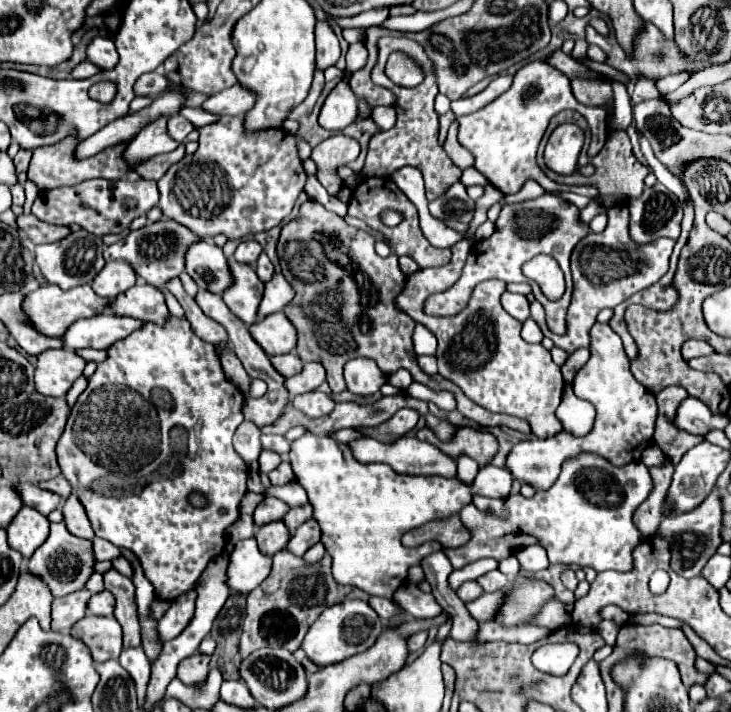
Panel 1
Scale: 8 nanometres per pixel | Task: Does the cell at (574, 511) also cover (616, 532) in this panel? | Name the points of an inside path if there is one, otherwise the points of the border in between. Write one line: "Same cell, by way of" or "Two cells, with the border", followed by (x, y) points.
Same cell, by way of (597, 516)

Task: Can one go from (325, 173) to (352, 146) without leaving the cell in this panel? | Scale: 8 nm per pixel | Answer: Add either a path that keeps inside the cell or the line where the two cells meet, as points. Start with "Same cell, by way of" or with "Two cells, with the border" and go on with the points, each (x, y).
Same cell, by way of (338, 160)

